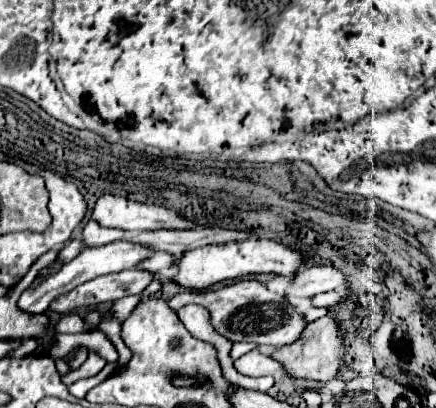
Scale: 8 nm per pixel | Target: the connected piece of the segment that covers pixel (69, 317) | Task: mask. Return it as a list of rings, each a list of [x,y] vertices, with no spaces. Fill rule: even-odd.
[[[63,314],[63,316],[59,316],[59,320],[55,322],[55,332],[67,332],[67,334],[77,334],[79,330],[83,330],[83,328],[87,328],[83,322],[81,322],[81,318],[79,318],[79,314]]]

